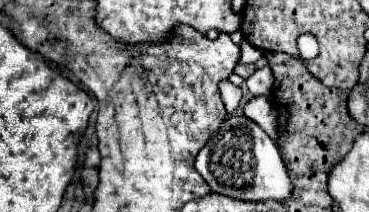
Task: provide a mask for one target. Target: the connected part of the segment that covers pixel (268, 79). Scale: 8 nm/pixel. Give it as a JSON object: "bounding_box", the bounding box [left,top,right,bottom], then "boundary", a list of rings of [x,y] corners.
{"bounding_box":[247,65,274,95],"boundary":[[[268,65],[261,69],[257,69],[247,81],[247,89],[253,93],[253,95],[259,95],[259,87],[273,87],[274,77],[273,73]]]}

